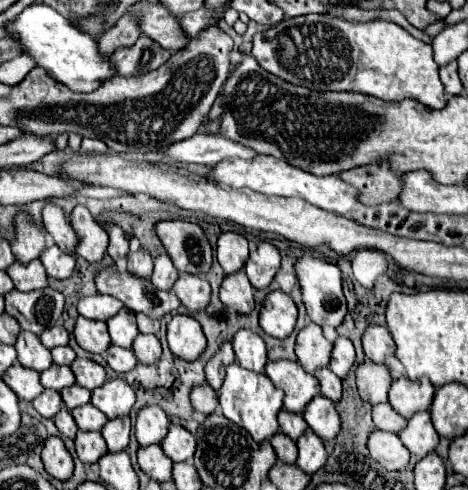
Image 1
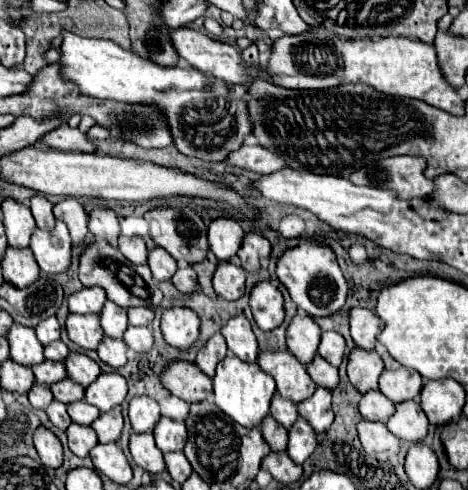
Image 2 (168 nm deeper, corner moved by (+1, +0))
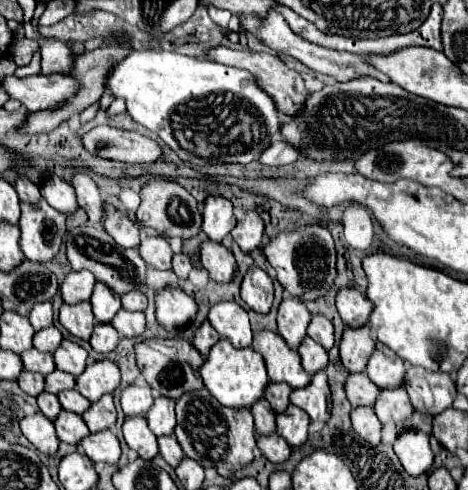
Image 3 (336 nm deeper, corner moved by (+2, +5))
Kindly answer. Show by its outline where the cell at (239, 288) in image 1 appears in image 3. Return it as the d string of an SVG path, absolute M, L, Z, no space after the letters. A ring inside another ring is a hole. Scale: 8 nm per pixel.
M202 243L200 261L204 269L210 273L210 279L216 283L228 283L236 271L236 259L222 243Z

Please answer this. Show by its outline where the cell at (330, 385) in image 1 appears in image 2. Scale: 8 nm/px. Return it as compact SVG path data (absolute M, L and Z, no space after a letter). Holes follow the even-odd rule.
M315 356L315 360L311 364L305 366L307 374L313 378L313 382L317 386L325 386L325 388L335 388L335 384L339 382L337 378L337 368L331 366L327 360L323 360L321 356Z

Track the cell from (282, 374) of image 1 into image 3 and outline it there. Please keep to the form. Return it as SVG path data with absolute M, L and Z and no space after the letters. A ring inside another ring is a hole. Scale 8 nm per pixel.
M262 331L254 335L254 351L258 351L268 367L270 381L288 383L292 389L306 387L310 383L310 375L302 371L302 363L298 353L292 351L286 341L272 331Z

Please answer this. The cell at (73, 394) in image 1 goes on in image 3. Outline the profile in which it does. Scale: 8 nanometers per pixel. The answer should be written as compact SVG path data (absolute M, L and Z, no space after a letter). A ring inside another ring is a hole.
M52 371L50 375L46 375L46 391L48 393L60 393L60 391L66 391L66 389L74 389L76 387L76 379L74 375L70 373L64 373L64 371Z

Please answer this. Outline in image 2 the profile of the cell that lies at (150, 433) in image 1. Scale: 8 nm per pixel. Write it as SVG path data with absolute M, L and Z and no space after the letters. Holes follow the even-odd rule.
M135 396L129 402L129 420L135 432L151 432L159 416L159 404L149 396Z

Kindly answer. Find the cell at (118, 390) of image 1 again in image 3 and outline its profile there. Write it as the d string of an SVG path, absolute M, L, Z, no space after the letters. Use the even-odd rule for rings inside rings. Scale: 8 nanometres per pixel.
M108 359L90 363L86 371L76 377L76 389L92 403L106 393L114 393L118 385L120 385L120 369L114 361Z

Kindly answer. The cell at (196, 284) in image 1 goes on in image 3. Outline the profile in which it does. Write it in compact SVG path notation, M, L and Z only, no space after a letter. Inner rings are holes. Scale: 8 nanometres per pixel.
M176 253L174 255L174 259L172 259L172 271L180 277L180 279L186 279L188 277L188 271L192 269L192 263L190 263L190 259L186 257L186 255L182 255L182 253Z

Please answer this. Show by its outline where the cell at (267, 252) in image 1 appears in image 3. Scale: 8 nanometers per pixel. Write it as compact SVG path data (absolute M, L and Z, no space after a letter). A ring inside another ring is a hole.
M248 211L246 217L238 221L236 227L232 229L232 239L244 253L254 251L262 243L262 237L264 237L264 223L260 215L254 211Z

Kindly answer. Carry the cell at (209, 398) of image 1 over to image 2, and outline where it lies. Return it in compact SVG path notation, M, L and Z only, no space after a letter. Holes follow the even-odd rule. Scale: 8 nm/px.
M173 360L159 372L159 380L173 396L193 404L213 396L213 382L195 364L187 360Z

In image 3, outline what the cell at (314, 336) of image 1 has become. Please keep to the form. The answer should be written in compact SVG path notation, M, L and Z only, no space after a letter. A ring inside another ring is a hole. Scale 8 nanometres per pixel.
M284 299L278 309L278 333L288 343L290 349L298 349L298 343L306 337L306 327L310 325L310 311L298 299Z

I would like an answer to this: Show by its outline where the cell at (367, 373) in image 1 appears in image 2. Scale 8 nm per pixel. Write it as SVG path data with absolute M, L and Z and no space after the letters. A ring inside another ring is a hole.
M357 346L351 350L347 376L361 394L369 390L377 390L377 380L381 372L383 372L383 360L375 350L363 350Z

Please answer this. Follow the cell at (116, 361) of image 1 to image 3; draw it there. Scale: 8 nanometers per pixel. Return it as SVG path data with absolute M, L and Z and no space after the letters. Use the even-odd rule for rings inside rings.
M98 323L94 327L94 333L90 337L90 345L96 353L112 353L120 343L120 335L118 331L114 331L114 327L110 323Z

